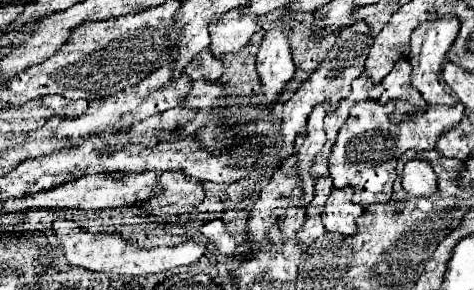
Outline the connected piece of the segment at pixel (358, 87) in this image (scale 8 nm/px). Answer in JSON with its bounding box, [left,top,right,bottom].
[347,75,373,105]

